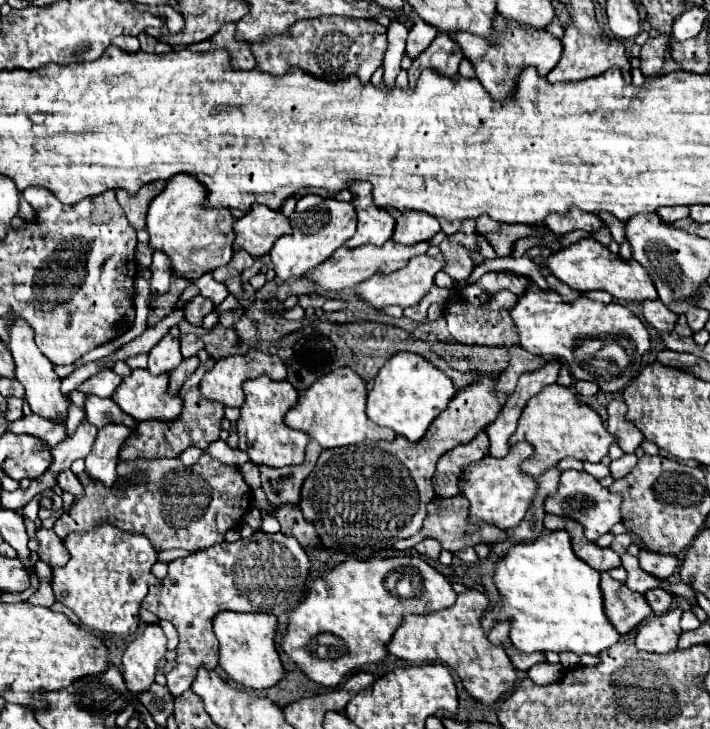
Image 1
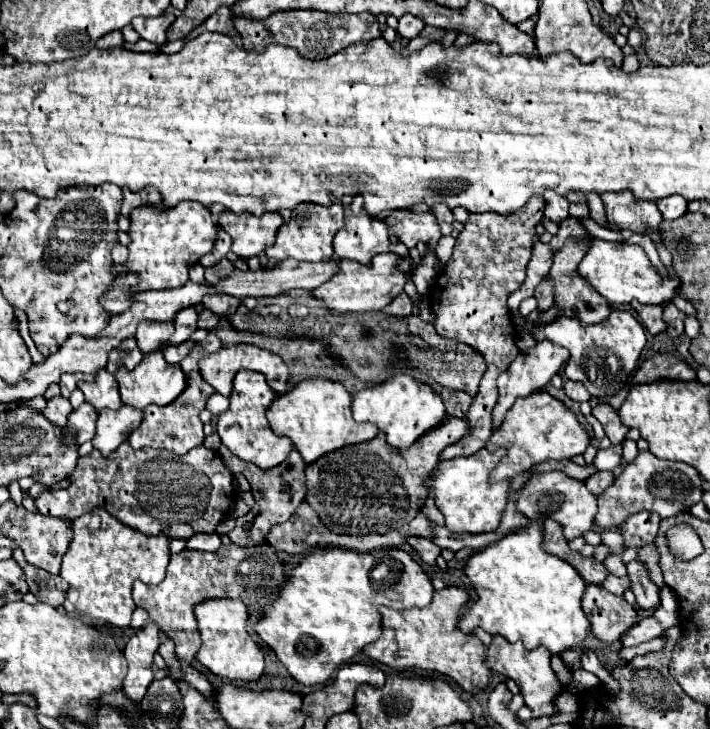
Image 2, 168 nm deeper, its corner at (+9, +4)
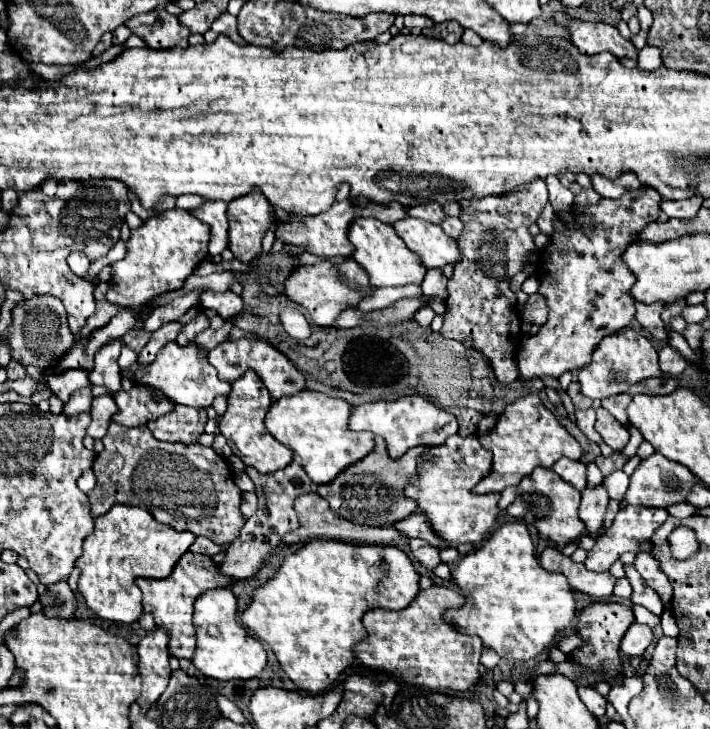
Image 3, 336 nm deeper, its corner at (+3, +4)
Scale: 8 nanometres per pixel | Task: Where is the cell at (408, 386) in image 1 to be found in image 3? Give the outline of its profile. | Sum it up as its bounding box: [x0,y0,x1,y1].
[349,395,457,459]

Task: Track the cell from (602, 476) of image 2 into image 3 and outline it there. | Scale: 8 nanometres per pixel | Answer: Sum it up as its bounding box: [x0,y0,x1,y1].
[579,485,609,533]

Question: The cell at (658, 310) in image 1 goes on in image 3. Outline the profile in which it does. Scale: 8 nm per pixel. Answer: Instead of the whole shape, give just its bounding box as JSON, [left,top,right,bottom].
[635,303,667,341]

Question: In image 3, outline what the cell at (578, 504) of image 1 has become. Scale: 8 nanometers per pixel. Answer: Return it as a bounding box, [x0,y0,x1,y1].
[507,467,585,547]

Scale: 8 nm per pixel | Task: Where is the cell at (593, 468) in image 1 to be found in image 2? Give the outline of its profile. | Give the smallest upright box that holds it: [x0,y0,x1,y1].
[593,445,621,471]

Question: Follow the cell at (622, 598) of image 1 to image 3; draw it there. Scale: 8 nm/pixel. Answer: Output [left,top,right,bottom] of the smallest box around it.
[571,603,635,687]

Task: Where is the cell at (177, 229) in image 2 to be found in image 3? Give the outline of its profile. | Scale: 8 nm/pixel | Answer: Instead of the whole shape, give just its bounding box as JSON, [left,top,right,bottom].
[105,208,209,315]

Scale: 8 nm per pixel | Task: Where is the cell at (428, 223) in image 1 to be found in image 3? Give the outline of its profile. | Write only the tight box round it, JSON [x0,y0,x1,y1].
[395,217,461,269]

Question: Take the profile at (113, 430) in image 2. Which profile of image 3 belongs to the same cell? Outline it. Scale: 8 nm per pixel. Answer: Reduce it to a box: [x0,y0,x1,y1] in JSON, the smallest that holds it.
[113,385,175,427]

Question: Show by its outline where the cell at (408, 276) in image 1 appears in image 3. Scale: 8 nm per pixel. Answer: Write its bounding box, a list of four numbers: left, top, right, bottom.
[283,259,369,327]

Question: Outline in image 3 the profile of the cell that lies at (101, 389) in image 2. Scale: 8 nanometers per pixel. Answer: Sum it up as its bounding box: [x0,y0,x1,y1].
[89,341,121,393]

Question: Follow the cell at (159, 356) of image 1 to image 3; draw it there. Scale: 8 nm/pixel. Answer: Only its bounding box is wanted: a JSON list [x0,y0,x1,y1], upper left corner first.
[143,293,201,331]

